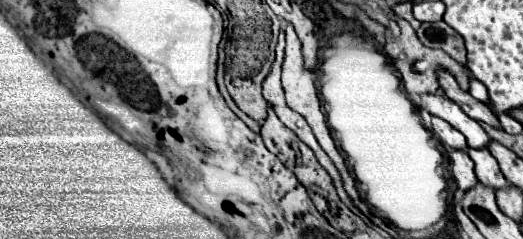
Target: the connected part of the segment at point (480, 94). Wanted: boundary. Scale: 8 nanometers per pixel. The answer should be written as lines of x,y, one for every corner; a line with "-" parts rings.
472,78
472,82
470,82
469,93
472,94
476,100
480,100
480,102
484,102
484,104
490,104
486,86
484,86
482,82
478,82
476,78

